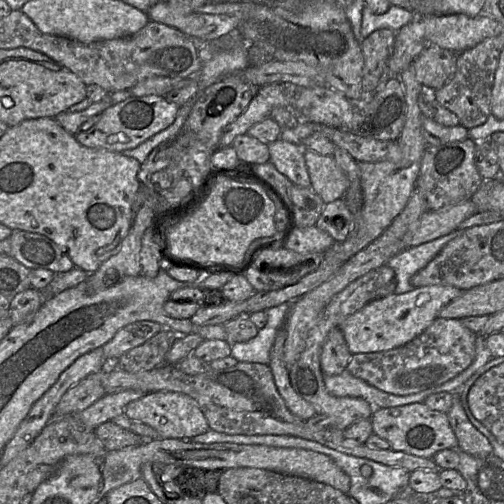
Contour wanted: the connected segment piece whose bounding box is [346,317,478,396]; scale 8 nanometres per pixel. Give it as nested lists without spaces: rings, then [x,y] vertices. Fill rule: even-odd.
[[[437,317],[420,335],[398,348],[352,355],[346,370],[354,377],[386,393],[405,396],[439,386],[456,377],[473,362],[478,334],[465,327],[459,319]]]

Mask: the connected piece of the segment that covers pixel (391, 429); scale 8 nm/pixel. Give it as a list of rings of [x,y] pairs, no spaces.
[[[424,403],[375,409],[370,419],[373,433],[387,440],[391,450],[432,458],[441,450],[457,449],[457,438],[449,424],[447,414],[432,410]]]

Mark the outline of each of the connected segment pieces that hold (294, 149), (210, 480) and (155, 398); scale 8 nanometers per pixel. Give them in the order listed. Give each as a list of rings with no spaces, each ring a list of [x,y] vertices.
[[[281,138],[268,144],[270,162],[293,184],[310,187],[310,176],[305,163],[305,148]]]
[[[184,468],[183,472],[176,478],[176,483],[182,493],[202,499],[205,495],[217,491],[223,471]]]
[[[170,391],[149,392],[130,402],[124,412],[128,418],[144,423],[165,439],[188,439],[207,432],[210,428],[198,404],[189,396]]]

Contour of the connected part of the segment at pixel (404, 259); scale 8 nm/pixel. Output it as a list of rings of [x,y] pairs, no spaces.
[[[457,228],[444,236],[407,248],[392,257],[387,262],[387,265],[395,272],[395,279],[397,281],[395,293],[403,294],[413,290],[414,287],[410,284],[410,278],[426,267],[460,231],[462,230]]]

